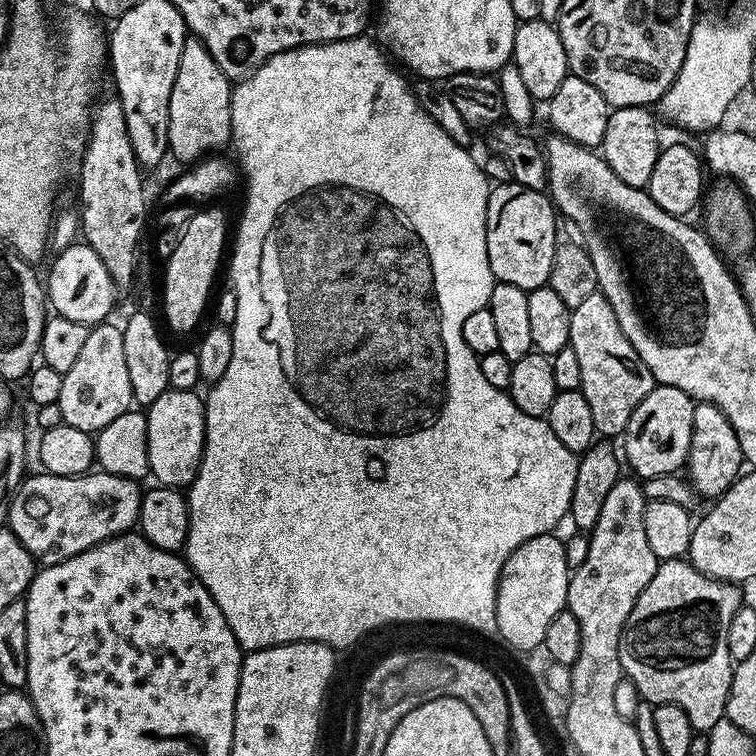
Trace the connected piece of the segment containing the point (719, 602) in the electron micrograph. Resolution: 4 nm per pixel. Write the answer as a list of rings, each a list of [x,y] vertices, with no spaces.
[[[687,559],[666,560],[657,563],[654,578],[650,578],[646,590],[642,590],[642,594],[638,594],[638,602],[634,602],[634,610],[630,610],[630,618],[626,618],[624,623],[622,638],[618,642],[618,654],[620,655],[620,667],[623,675],[634,682],[634,686],[647,703],[653,706],[657,704],[682,706],[682,710],[686,710],[686,714],[690,718],[690,726],[693,733],[709,733],[716,723],[725,719],[724,711],[726,710],[726,702],[730,694],[730,682],[732,681],[732,670],[734,667],[734,661],[730,658],[730,650],[726,646],[726,630],[730,630],[730,618],[734,618],[736,611],[742,607],[740,592],[741,589],[735,584],[727,584],[724,580],[715,580],[706,574],[702,574],[693,564],[689,564]]]

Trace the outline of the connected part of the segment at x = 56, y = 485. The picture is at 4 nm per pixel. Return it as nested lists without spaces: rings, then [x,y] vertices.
[[[89,470],[82,476],[29,475],[8,501],[7,527],[41,565],[57,564],[95,544],[133,531],[140,519],[142,488],[137,481],[103,470]]]

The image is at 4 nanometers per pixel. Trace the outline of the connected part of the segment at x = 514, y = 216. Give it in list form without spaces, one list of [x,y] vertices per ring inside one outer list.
[[[515,182],[496,184],[488,194],[488,217],[486,218],[486,254],[490,258],[493,277],[501,284],[518,286],[525,290],[545,287],[558,243],[556,220],[558,221],[558,213],[551,199],[544,192],[530,190]]]

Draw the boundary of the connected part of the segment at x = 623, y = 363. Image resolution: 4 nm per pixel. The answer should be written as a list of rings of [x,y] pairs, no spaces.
[[[599,291],[590,294],[590,298],[585,298],[577,308],[572,309],[568,343],[574,350],[574,355],[578,357],[578,367],[582,370],[579,391],[584,393],[586,402],[590,402],[590,415],[594,418],[597,433],[604,438],[623,437],[630,422],[630,414],[634,414],[638,402],[642,402],[642,398],[650,394],[650,390],[656,387],[657,382],[650,374],[650,370],[646,370],[646,362],[638,358],[638,350],[630,346],[630,338],[622,334],[622,326],[618,326],[618,318],[614,318],[614,306],[610,306],[610,302]]]

